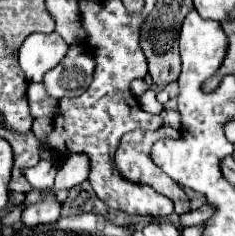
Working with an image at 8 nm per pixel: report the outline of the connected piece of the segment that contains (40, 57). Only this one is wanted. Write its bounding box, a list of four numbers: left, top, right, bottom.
[19,33,69,83]

